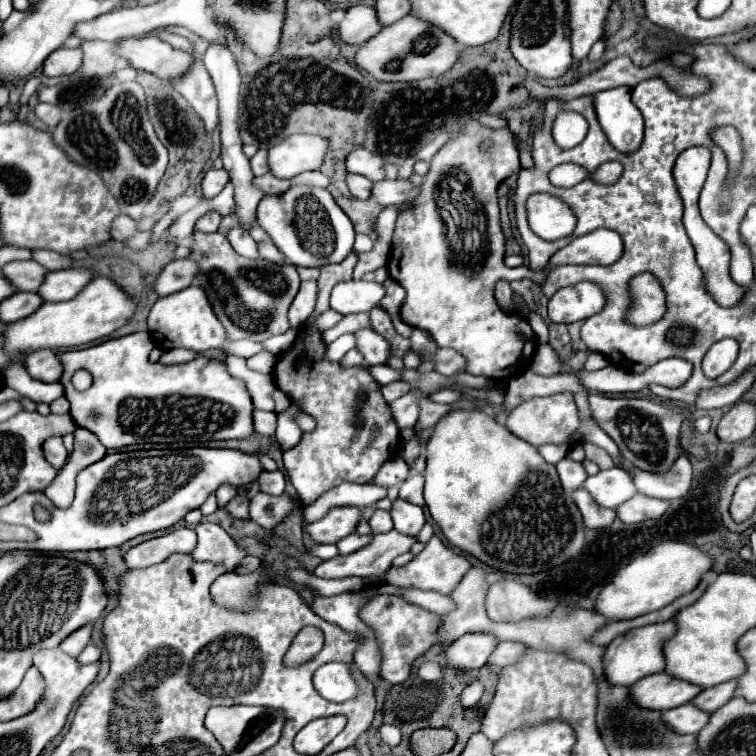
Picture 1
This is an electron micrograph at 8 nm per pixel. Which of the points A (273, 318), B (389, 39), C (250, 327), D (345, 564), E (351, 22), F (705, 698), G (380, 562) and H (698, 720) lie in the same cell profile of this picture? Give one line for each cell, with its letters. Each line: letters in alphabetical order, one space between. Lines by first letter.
A C
B
D G
E
F
H

